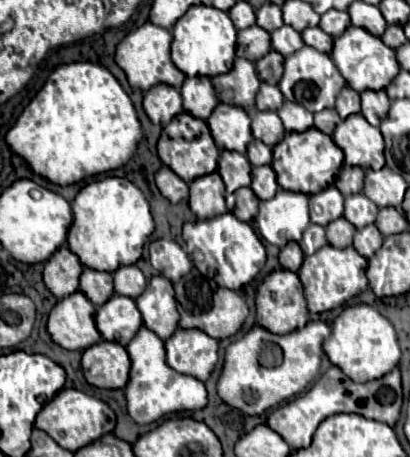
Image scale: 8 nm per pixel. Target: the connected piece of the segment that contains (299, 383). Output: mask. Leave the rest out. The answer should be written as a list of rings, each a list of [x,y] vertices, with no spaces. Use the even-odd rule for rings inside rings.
[[[310,320],[302,330],[278,336],[270,334],[262,326],[254,326],[240,340],[234,340],[226,348],[224,368],[218,380],[218,396],[232,408],[256,416],[264,410],[300,394],[320,372],[322,342],[330,336],[330,326],[322,320]],[[278,346],[284,352],[278,366]]]

